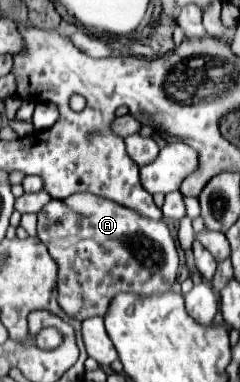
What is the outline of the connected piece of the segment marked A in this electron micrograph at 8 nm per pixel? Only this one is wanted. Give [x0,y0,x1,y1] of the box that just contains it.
[37,192,179,322]

